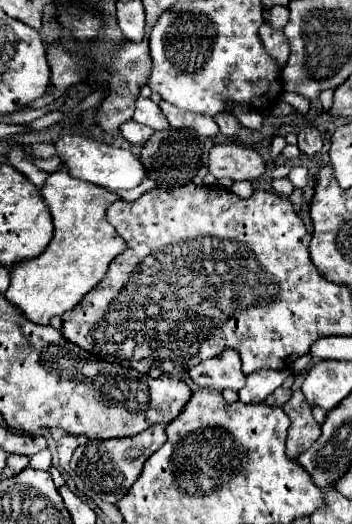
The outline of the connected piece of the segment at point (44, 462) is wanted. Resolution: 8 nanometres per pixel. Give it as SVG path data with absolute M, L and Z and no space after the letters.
M44 448L42 452L38 452L34 458L30 458L30 468L36 468L36 470L48 470L52 466L50 462L50 450Z

